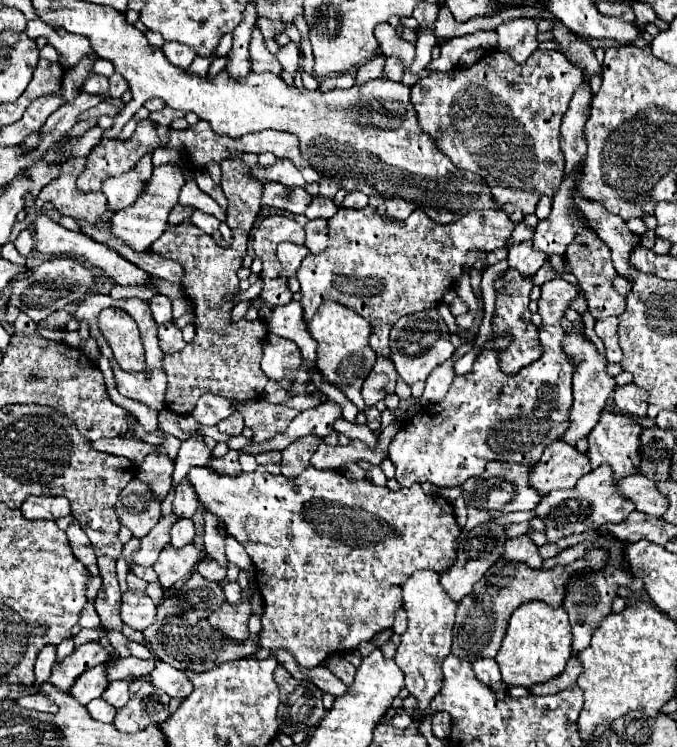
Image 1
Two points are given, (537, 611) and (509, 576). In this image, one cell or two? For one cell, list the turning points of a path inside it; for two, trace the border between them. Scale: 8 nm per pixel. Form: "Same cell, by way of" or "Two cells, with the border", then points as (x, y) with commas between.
Two cells, with the border (495, 659), (501, 647), (501, 642), (505, 637), (509, 618), (518, 607), (534, 601), (545, 602), (545, 604), (553, 608), (562, 607)

